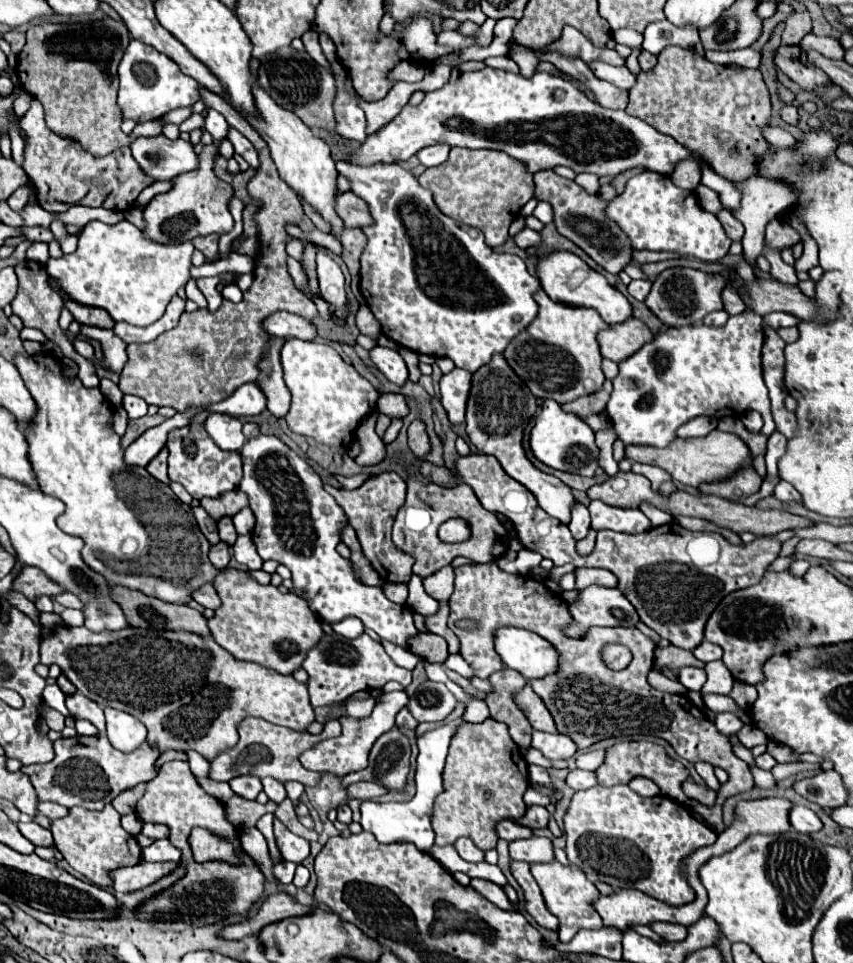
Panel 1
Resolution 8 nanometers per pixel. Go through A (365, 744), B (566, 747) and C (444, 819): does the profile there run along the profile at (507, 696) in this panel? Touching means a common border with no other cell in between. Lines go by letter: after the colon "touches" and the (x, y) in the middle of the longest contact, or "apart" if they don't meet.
A: apart
B: touches (531, 737)
C: touches (508, 730)

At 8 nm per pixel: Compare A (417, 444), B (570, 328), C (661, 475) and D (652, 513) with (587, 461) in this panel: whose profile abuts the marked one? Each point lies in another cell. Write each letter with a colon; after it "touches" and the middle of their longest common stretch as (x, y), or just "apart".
A: apart
B: touches (553, 399)
C: apart
D: apart

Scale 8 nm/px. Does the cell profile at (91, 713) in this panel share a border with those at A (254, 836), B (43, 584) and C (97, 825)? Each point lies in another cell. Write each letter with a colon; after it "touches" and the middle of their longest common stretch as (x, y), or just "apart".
A: apart
B: apart
C: apart

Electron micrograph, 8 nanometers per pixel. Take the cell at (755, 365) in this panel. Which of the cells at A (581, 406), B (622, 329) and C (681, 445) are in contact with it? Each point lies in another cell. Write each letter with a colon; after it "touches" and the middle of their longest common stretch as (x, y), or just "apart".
A: touches (609, 396)
B: touches (637, 350)
C: touches (651, 445)

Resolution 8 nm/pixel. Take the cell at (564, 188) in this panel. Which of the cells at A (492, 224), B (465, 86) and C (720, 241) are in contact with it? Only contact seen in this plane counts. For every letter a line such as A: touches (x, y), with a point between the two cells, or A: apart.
A: touches (534, 184)
B: touches (542, 169)
C: touches (618, 226)

